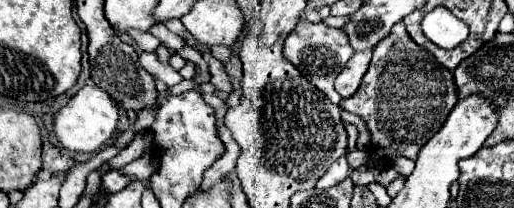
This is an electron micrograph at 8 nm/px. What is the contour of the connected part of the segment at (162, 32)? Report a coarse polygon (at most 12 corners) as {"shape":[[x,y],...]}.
{"shape":[[163,23],[149,29],[171,51],[185,47],[185,41]]}

